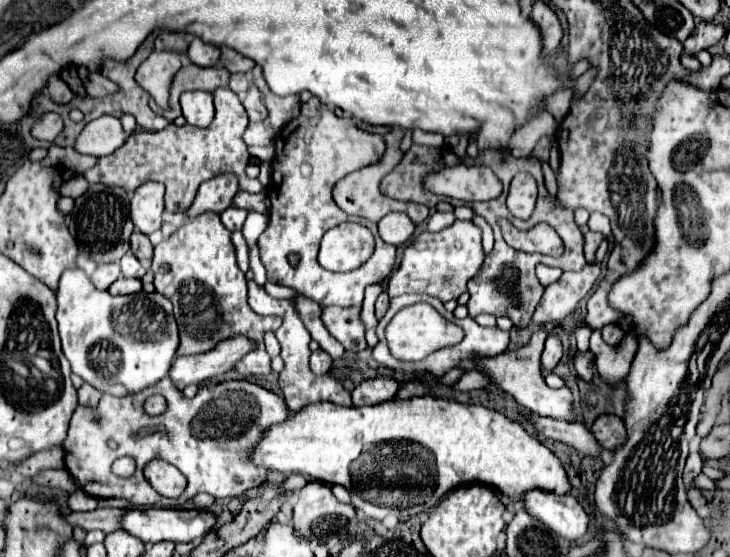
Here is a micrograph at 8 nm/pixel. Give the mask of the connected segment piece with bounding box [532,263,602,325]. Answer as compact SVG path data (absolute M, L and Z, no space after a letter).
M584 265L580 271L566 271L554 285L548 285L542 297L542 303L534 311L532 323L562 321L574 313L576 305L590 293L594 283L600 277L600 265Z

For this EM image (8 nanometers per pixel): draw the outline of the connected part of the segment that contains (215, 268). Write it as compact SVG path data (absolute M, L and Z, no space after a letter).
M202 213L192 221L186 221L172 237L160 241L154 247L152 259L154 287L166 295L174 305L174 317L180 327L178 355L198 355L214 349L220 341L244 335L258 343L234 369L248 375L272 373L270 355L264 349L264 335L276 331L282 325L280 317L262 317L248 307L246 277L236 263L230 231L220 221L218 213Z

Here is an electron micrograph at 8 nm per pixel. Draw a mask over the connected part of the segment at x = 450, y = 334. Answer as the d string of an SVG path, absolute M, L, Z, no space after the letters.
M426 303L404 307L394 315L394 319L386 327L386 341L388 341L390 353L400 361L420 361L442 347L458 345L458 341L462 341L462 335L464 335L462 327L444 319L432 305L426 305Z

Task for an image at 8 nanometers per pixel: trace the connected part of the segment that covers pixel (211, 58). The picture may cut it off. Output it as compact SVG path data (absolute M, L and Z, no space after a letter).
M194 37L188 47L188 57L192 63L196 63L200 67L210 67L210 65L218 63L220 49L212 43L204 43L200 37Z

